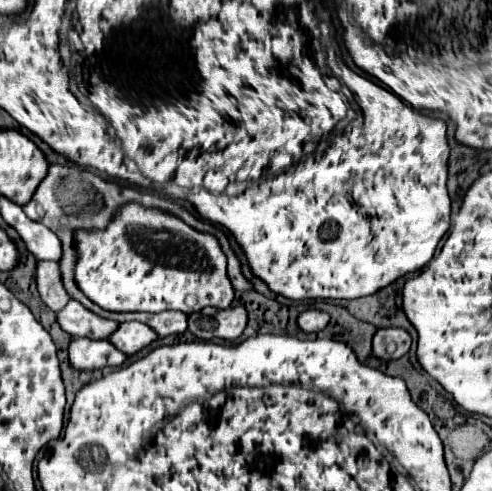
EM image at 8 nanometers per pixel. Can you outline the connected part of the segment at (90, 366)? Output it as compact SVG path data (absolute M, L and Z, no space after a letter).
M73 338L67 348L69 362L75 370L97 370L103 366L117 368L125 362L125 354L115 350L109 340L91 340L91 338Z

